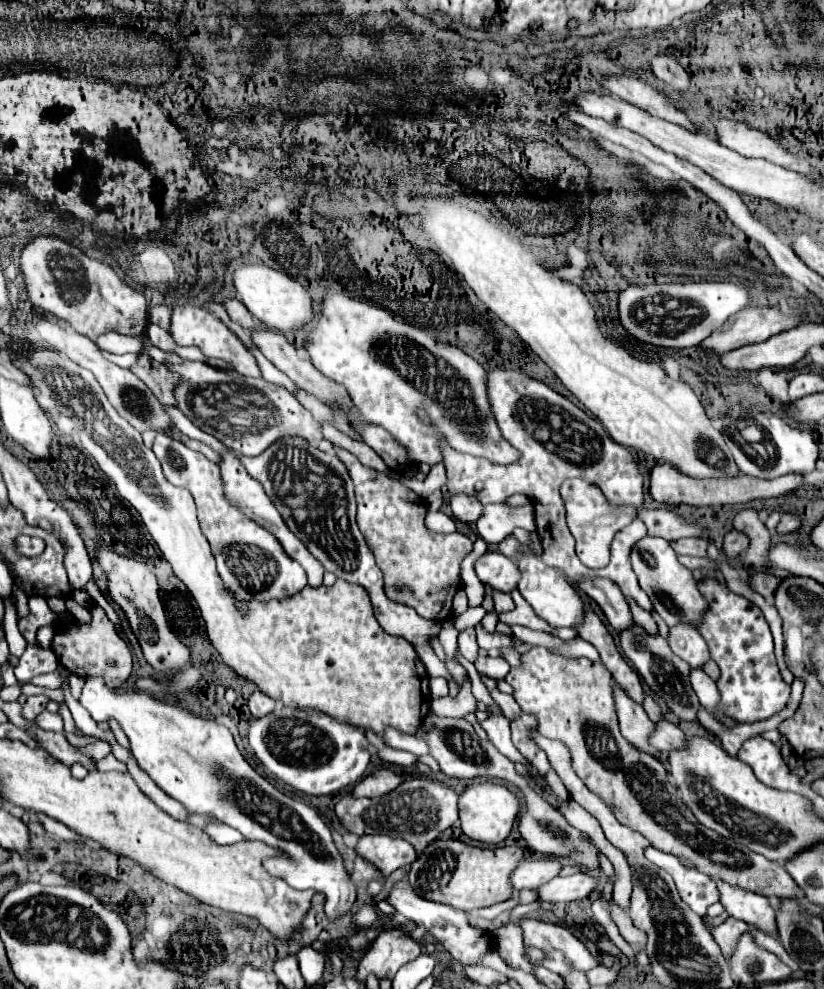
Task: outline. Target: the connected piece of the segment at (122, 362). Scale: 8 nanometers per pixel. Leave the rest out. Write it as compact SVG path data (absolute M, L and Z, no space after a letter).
M103 350L102 355L112 363L125 369L130 369L137 361L137 355L135 354L115 355Z

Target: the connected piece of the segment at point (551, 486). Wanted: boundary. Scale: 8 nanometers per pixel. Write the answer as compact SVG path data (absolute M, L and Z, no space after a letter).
M489 371L487 373L487 397L489 397L489 403L491 403L491 411L495 415L495 421L499 425L499 431L503 435L505 441L509 441L519 453L521 453L521 459L511 463L511 465L497 465L497 463L491 463L489 459L483 459L483 457L473 457L473 455L467 455L467 453L461 453L461 451L455 451L451 447L447 447L447 441L441 437L441 451L443 451L443 463L445 463L445 469L447 469L447 487L451 493L455 491L465 491L465 493L473 493L475 487L483 487L481 493L477 493L479 501L483 505L487 503L503 503L505 499L509 499L511 495L525 495L531 499L531 503L535 505L535 515L539 519L537 523L537 531L543 539L543 561L549 565L549 567L557 567L557 569L563 569L565 575L575 581L577 577L607 577L611 579L613 583L619 585L619 589L625 593L625 595L631 595L641 607L645 607L647 611L651 611L651 601L649 597L643 593L643 589L639 587L637 583L637 577L631 569L631 563L629 563L629 553L631 553L631 547L647 535L647 527L645 523L635 517L633 523L629 523L625 529L617 531L613 543L611 543L611 561L607 567L603 569L589 569L585 567L579 557L575 555L575 539L565 523L565 511L563 511L563 499L559 495L559 487L563 481L567 479L573 479L573 477L579 477L579 479L585 479L593 485L597 485L603 495L607 497L607 501L611 505L633 505L633 507L643 507L645 499L643 499L643 475L639 471L639 465L637 461L633 459L631 451L619 443L615 443L609 433L603 429L603 425L599 423L599 419L587 415L583 409L579 409L577 405L573 405L567 397L559 395L557 391L553 391L551 387L547 387L545 383L525 375L525 373L519 373L519 371Z

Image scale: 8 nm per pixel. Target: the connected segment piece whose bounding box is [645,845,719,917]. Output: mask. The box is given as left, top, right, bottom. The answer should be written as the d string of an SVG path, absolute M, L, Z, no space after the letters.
M645 847L645 857L655 863L657 867L665 869L673 881L677 883L677 891L681 895L681 899L697 913L697 915L705 915L707 907L719 901L719 891L717 885L701 871L693 871L687 869L679 863L679 859L675 859L675 855L663 853L655 847Z

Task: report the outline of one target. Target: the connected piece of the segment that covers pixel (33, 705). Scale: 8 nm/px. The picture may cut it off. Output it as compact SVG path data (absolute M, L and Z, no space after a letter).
M45 695L27 697L27 703L23 705L23 717L35 725L35 717L45 709L47 703L49 703L49 697L45 697Z

